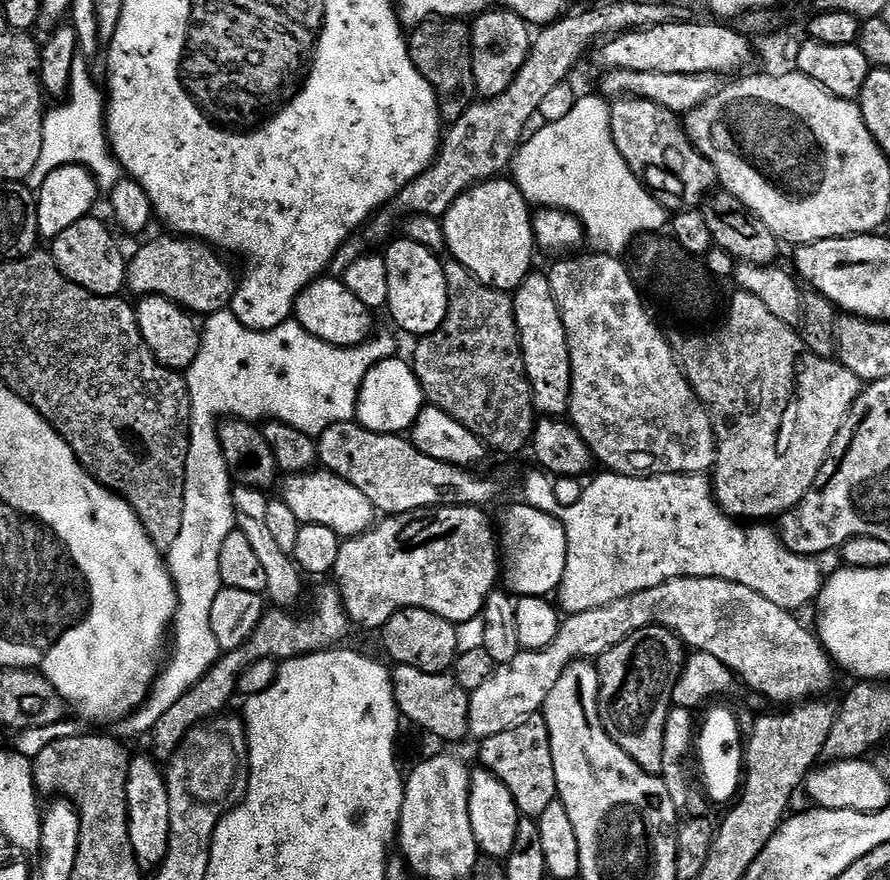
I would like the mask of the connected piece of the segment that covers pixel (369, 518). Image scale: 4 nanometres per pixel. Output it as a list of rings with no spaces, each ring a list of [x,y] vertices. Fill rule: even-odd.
[[[313,470],[288,476],[285,481],[282,499],[301,525],[326,526],[342,538],[351,538],[370,531],[372,525],[377,523],[378,510],[370,502],[370,498],[366,498],[366,494],[358,490],[358,486],[350,486],[350,482],[332,472]]]

